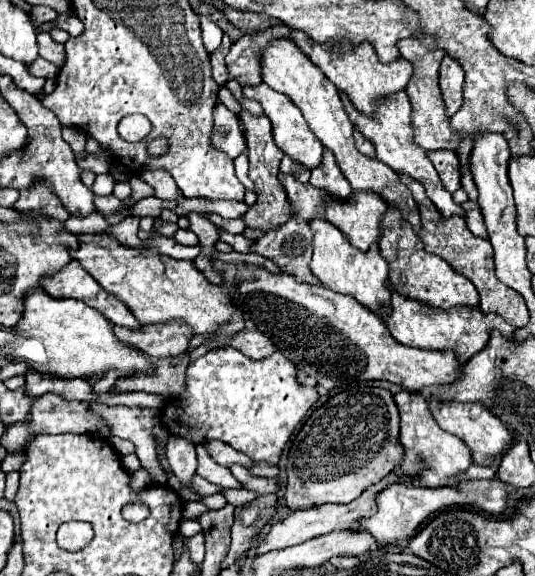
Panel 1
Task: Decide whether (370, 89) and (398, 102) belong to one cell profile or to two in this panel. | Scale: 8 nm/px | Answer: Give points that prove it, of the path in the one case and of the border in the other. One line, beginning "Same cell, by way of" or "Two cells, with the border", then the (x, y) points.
Two cells, with the border (375, 113), (375, 108), (378, 100), (384, 99), (391, 93), (396, 93), (400, 90), (405, 90)

